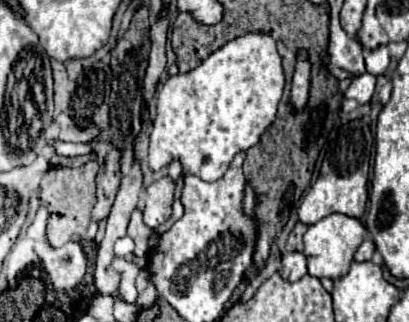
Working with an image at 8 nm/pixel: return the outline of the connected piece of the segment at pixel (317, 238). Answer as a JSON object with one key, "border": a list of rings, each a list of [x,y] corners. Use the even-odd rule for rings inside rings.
{"border":[[[340,213],[328,215],[328,217],[320,219],[318,223],[310,225],[308,231],[304,233],[304,251],[302,251],[308,259],[308,275],[312,275],[316,279],[344,277],[350,271],[356,249],[360,247],[364,237],[366,237],[366,229],[362,227],[362,223],[354,217],[346,217]]]}

